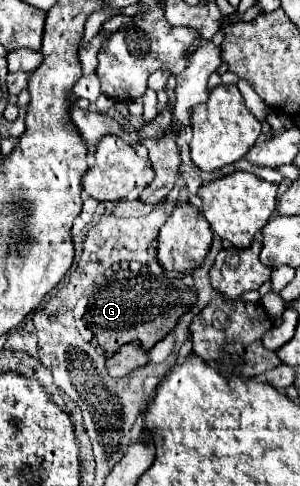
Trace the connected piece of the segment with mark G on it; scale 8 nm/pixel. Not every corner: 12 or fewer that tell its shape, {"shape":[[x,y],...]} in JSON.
{"shape":[[119,270],[85,322],[111,356],[151,350],[193,308],[179,276]]}

